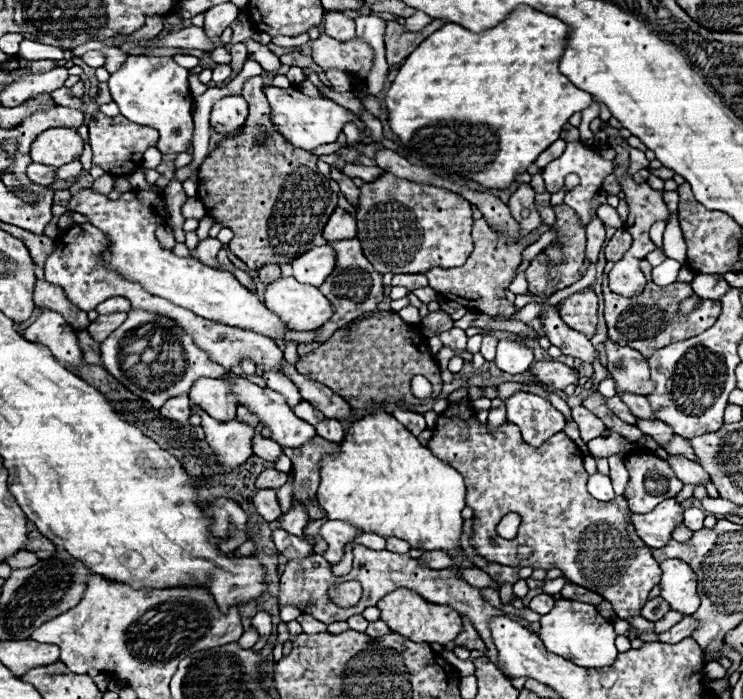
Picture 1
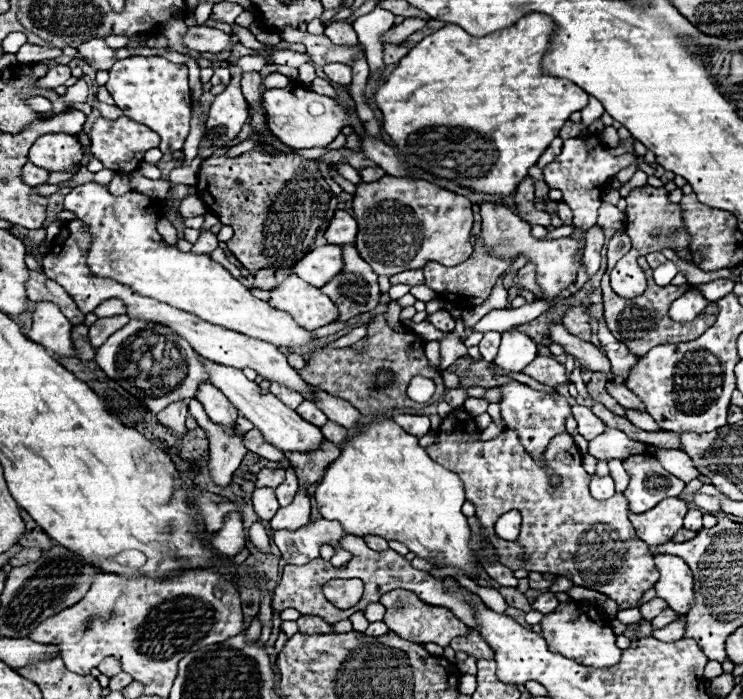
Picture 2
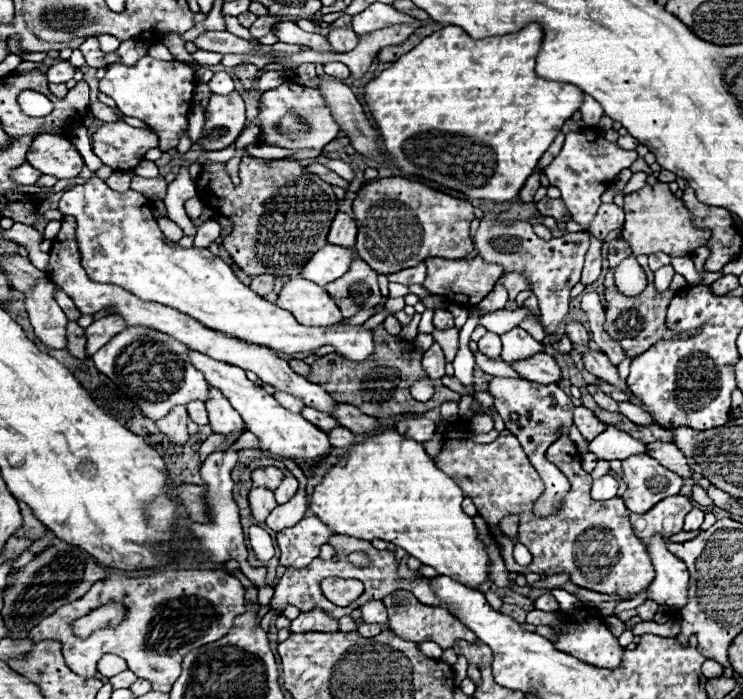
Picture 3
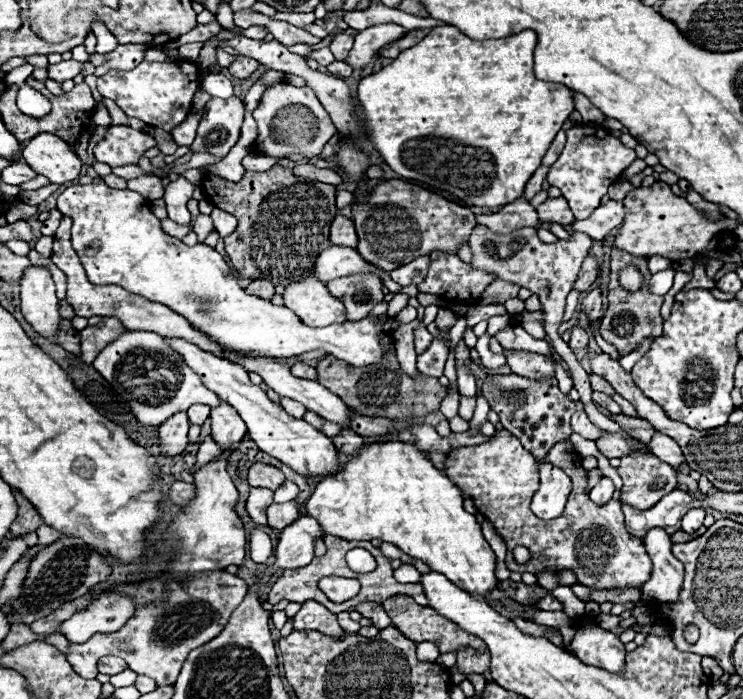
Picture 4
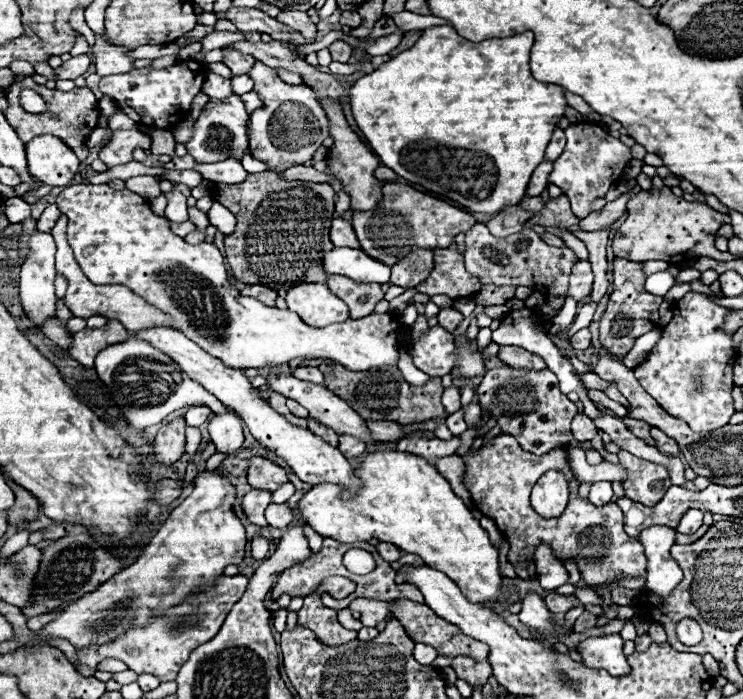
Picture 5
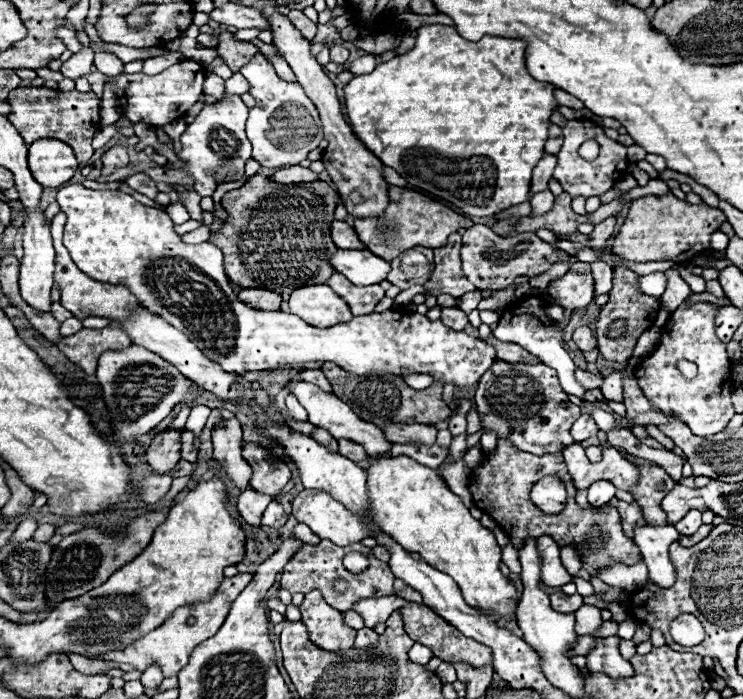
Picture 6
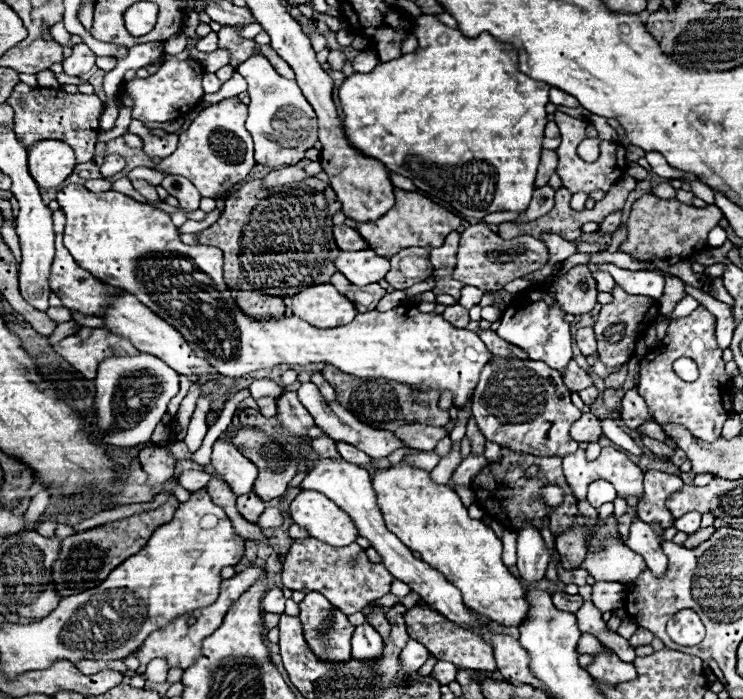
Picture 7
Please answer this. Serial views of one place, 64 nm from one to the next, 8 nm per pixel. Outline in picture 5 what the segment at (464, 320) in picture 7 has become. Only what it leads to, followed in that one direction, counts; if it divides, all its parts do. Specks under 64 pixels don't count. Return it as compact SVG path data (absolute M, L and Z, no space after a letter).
M448 308L438 312L438 324L442 324L442 328L446 328L448 332L452 332L460 324L460 320L462 320L462 314L458 310Z

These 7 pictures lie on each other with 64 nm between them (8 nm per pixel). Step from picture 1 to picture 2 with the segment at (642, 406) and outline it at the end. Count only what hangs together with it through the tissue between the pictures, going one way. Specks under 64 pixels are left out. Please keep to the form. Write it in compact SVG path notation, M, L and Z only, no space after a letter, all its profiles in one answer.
M624 384L622 386L608 386L608 394L614 396L624 408L634 408L638 412L646 412L646 404L642 404L642 400L638 400L638 396L634 396L634 392L630 392Z

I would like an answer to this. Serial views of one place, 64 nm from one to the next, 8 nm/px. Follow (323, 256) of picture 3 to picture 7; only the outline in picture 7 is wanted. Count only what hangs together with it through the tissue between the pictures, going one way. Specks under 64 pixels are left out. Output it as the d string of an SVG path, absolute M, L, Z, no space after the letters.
M374 250L340 252L334 264L338 272L342 272L352 284L358 284L358 286L380 282L390 270L390 260L374 254Z

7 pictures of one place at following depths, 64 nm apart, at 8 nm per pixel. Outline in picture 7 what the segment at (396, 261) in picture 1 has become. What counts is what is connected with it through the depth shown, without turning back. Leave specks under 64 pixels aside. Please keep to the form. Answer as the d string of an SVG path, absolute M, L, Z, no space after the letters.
M396 188L394 194L396 194L396 204L394 208L390 208L390 212L386 212L386 216L382 216L376 222L358 222L356 226L360 236L370 244L370 248L374 248L374 252L378 252L378 256L390 258L410 246L422 246L428 250L438 248L444 244L450 232L458 230L460 226L466 226L466 220L458 218L456 214L434 204L432 200L428 200L418 192L406 192Z

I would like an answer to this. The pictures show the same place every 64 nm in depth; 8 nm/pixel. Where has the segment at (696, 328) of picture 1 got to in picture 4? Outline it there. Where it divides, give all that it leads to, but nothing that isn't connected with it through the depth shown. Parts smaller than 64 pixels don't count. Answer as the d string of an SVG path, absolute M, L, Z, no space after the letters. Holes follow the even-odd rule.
M612 246L612 254L610 254L610 282L608 282L608 310L602 318L602 324L600 324L600 334L618 348L620 356L626 356L630 354L632 350L638 348L638 344L644 340L644 338L658 338L662 336L662 316L660 316L660 308L664 304L664 296L654 296L648 288L648 278L652 274L648 272L648 266L646 266L646 258L634 258L630 256L628 252L622 252L618 248ZM624 264L638 264L638 270L642 272L642 276L646 278L642 290L638 292L628 292L620 286L618 282L618 272L622 270Z

